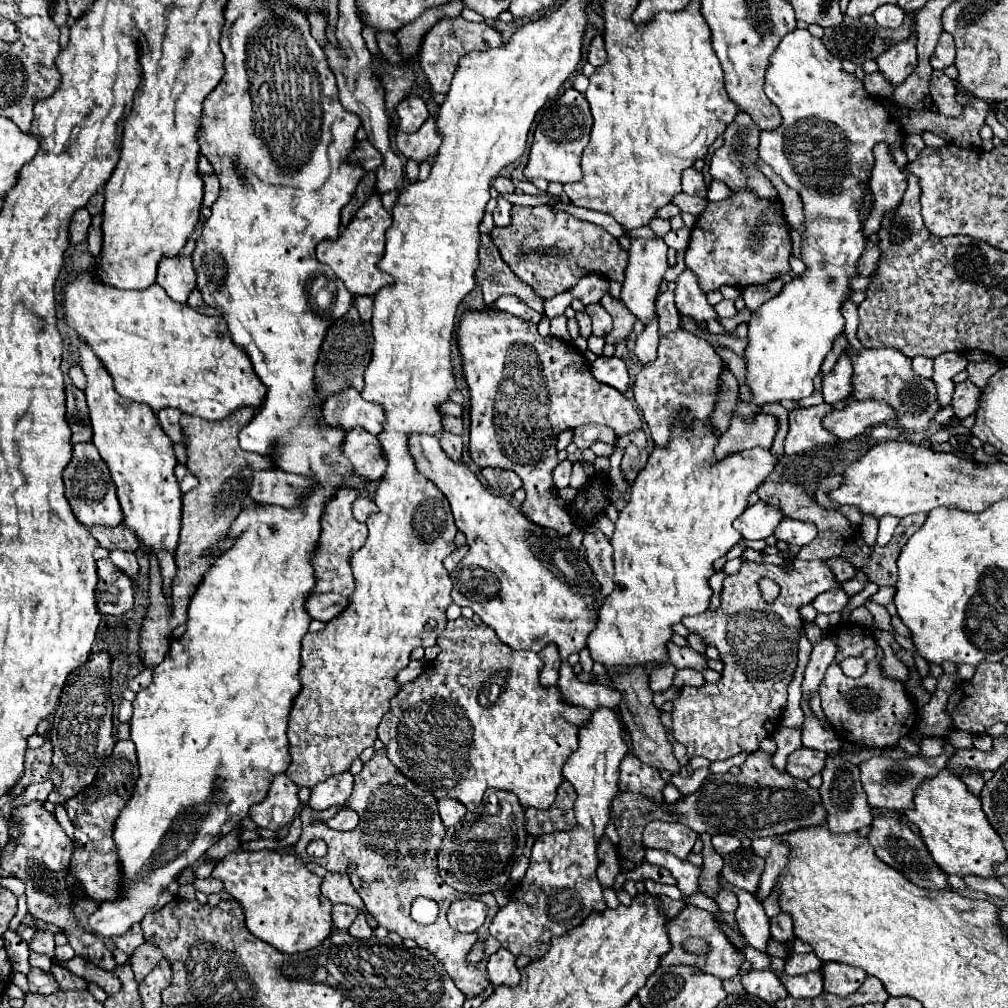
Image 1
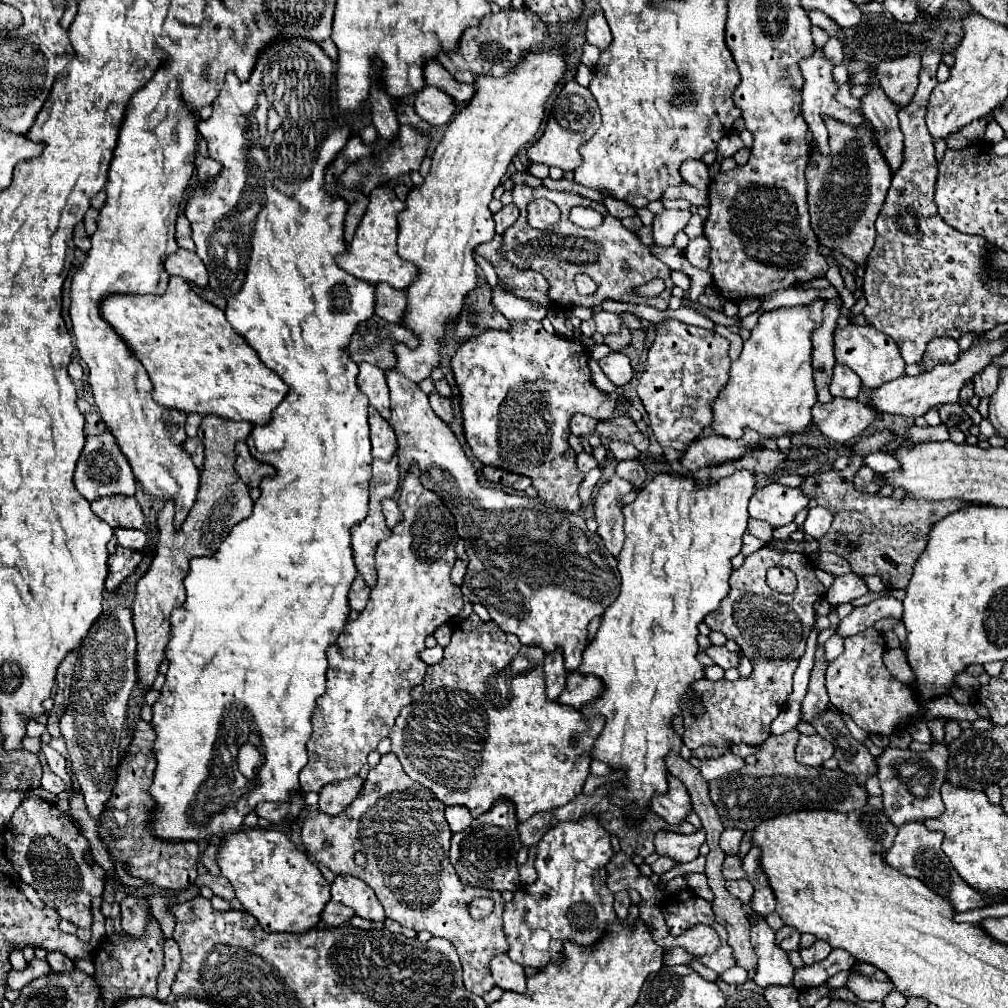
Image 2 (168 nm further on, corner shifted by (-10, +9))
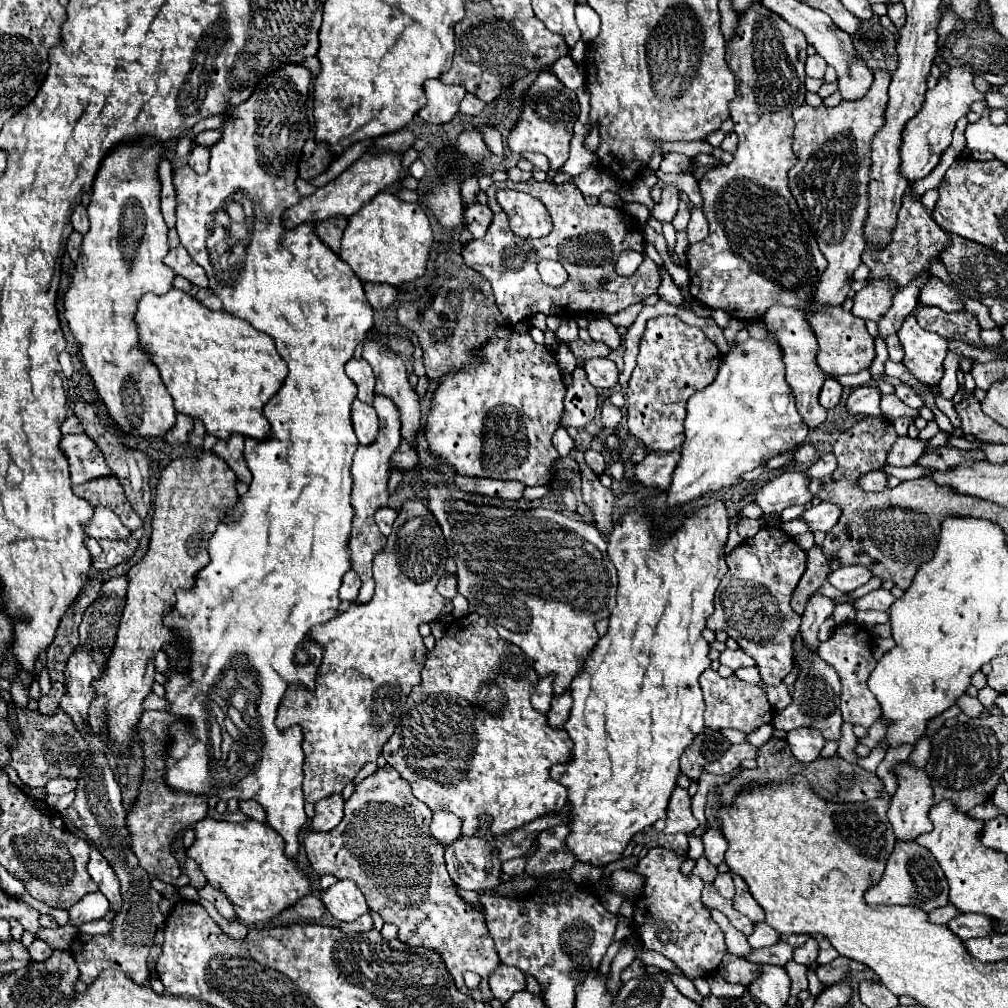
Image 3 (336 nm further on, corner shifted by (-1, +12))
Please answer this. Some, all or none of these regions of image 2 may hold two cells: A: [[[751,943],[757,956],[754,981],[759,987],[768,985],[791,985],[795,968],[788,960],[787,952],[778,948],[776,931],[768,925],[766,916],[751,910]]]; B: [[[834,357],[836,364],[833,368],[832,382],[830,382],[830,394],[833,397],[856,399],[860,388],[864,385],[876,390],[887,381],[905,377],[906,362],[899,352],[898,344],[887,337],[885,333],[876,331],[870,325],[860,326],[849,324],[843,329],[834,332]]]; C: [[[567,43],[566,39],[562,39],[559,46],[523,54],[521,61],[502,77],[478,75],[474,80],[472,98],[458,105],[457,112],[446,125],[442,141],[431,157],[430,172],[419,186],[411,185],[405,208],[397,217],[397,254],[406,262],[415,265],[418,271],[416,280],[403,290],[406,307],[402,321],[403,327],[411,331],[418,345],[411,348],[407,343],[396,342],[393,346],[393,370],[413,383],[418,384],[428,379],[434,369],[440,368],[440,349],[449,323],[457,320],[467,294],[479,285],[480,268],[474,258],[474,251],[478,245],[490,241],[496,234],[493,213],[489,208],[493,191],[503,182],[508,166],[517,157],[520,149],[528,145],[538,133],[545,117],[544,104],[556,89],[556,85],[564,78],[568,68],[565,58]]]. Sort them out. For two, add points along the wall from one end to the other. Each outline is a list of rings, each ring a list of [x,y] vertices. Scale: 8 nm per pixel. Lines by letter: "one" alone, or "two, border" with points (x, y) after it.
A: one
B: two, border (837, 362), (849, 366), (863, 384)
C: one

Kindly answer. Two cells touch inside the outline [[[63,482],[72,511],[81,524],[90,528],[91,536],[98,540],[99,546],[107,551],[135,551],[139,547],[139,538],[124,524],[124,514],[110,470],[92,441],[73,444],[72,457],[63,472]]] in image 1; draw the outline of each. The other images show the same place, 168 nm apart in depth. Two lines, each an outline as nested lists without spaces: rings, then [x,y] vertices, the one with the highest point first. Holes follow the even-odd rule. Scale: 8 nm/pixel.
[[[92,441],[73,444],[70,462],[63,472],[66,499],[81,524],[87,527],[103,525],[113,528],[123,521],[124,514],[110,470]]]
[[[124,521],[113,528],[103,525],[92,525],[89,528],[91,536],[107,551],[114,549],[135,551],[139,547],[139,538],[124,524]]]

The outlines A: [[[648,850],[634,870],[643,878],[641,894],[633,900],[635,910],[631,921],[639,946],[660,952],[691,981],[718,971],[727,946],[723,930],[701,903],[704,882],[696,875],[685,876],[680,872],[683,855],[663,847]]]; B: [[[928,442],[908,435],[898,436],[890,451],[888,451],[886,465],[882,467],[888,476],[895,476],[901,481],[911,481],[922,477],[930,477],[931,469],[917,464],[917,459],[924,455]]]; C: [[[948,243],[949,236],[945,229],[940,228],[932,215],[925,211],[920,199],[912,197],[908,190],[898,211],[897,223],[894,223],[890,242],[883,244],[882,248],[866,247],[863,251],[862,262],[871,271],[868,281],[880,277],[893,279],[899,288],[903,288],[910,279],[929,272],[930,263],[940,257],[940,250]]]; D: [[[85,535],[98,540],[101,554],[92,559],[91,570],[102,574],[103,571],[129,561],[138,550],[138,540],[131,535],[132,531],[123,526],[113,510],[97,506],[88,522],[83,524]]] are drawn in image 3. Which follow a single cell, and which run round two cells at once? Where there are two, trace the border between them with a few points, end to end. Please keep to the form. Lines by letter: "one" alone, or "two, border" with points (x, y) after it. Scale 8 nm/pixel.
A: one
B: two, border (916, 463), (908, 466), (886, 465)
C: one
D: two, border (130, 535), (123, 538), (101, 538), (98, 541)

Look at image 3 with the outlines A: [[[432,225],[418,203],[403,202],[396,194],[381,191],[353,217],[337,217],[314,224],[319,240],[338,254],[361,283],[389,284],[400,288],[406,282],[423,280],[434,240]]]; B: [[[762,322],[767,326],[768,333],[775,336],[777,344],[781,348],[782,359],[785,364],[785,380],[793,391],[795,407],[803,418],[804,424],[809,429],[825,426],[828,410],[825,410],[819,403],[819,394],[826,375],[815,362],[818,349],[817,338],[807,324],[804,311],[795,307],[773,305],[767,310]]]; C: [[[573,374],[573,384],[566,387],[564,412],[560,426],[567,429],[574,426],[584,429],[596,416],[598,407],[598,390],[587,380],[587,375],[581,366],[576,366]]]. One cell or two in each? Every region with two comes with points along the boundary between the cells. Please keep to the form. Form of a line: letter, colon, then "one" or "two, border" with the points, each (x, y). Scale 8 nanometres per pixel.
A: two, border (348, 219), (342, 232), (338, 253)
B: one
C: one

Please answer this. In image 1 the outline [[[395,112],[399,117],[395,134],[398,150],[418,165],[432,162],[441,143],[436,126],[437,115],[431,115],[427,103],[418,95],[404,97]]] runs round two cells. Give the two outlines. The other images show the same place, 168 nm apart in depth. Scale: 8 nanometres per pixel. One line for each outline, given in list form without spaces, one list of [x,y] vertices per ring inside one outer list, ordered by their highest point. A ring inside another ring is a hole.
[[[418,95],[404,97],[396,106],[395,112],[398,113],[399,117],[397,130],[401,130],[402,133],[417,132],[431,115],[427,103]]]
[[[430,115],[429,120],[424,122],[420,130],[414,133],[402,133],[401,130],[397,130],[396,146],[405,158],[414,160],[418,165],[422,162],[433,161],[441,143],[436,120],[437,115]]]

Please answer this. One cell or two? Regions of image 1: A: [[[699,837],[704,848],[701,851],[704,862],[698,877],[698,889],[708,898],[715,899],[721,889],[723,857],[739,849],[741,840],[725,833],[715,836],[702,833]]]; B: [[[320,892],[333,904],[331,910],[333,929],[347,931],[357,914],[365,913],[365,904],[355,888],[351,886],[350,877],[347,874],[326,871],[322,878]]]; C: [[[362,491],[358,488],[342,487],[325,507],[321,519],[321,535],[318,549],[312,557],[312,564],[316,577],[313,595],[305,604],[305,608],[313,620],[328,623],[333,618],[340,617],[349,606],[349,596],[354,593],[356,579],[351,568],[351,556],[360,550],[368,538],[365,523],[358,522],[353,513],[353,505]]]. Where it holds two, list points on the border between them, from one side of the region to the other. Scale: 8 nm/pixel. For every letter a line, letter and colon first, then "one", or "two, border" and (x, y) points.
A: two, border (711, 836), (712, 848), (722, 857)
B: two, border (333, 905), (335, 903), (344, 903), (359, 912)
C: two, border (313, 593), (333, 591), (348, 597)

